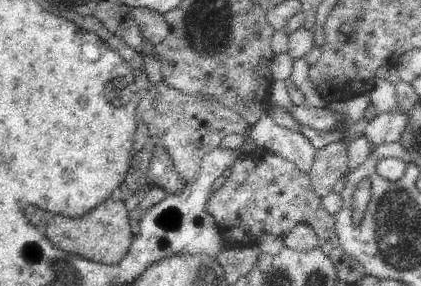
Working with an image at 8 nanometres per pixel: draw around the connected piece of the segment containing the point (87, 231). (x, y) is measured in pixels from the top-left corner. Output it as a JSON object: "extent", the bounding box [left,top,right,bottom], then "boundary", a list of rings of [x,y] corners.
{"extent":[46,196,133,265],"boundary":[[[111,196],[86,217],[64,220],[64,216],[54,216],[50,226],[46,228],[46,236],[52,244],[56,244],[63,252],[77,255],[82,259],[100,262],[101,264],[114,265],[121,262],[129,252],[133,242],[129,212],[125,202],[114,202]]]}

